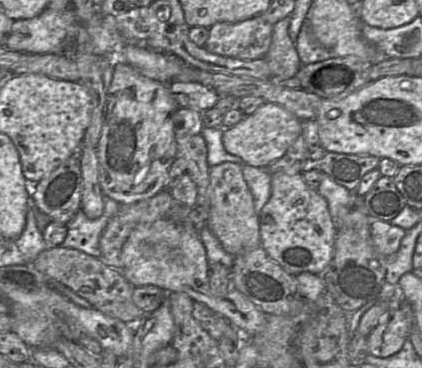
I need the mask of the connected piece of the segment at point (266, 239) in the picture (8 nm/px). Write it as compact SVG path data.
M301 173L271 174L271 194L259 218L260 246L287 273L310 272L321 275L329 265L334 249L336 227L324 197L304 182Z

